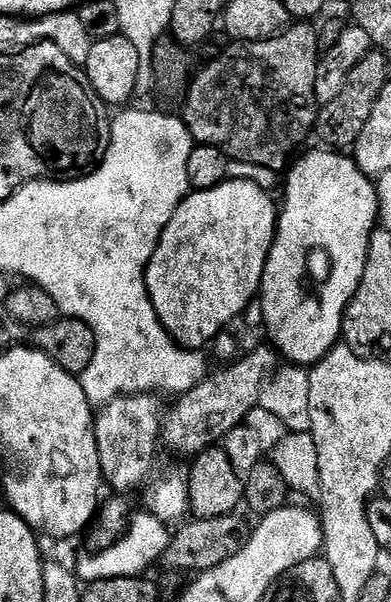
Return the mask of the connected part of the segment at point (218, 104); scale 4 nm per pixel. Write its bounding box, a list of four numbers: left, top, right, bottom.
[182,20,321,171]

